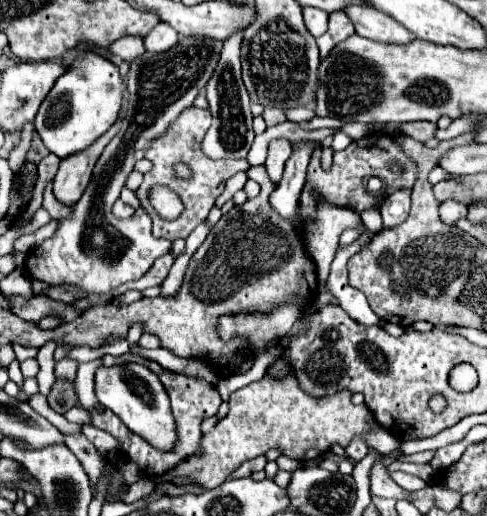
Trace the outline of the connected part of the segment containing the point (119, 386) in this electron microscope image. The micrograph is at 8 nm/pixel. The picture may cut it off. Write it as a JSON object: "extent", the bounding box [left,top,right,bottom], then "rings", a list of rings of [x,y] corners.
{"extent":[94,362,176,450],"rings":[[[138,362],[120,366],[98,366],[94,376],[94,392],[102,406],[110,408],[134,434],[148,440],[158,450],[170,450],[176,444],[176,424],[170,412],[170,400],[162,382],[154,372]]]}

